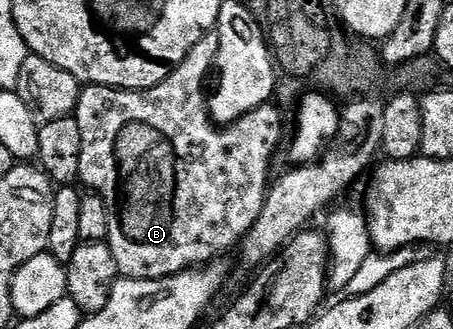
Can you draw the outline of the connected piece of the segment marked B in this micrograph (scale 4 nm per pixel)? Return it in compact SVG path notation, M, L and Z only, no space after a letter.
M215 31L208 33L188 52L186 59L182 59L182 63L174 66L172 74L167 79L149 89L111 89L109 85L84 85L81 88L74 114L78 123L78 131L82 135L79 180L84 181L83 188L85 190L101 197L104 206L108 208L108 239L106 243L112 249L116 260L116 271L121 278L133 277L135 281L157 281L163 277L172 277L175 273L182 272L183 269L195 269L215 262L223 253L230 252L235 245L237 248L247 237L250 227L254 227L258 215L262 215L262 207L270 188L268 168L271 167L272 156L275 155L276 148L280 145L280 132L283 131L284 125L280 122L279 111L272 103L261 105L255 113L246 114L232 125L221 127L212 120L212 116L208 113L204 76L213 72L219 42Z

